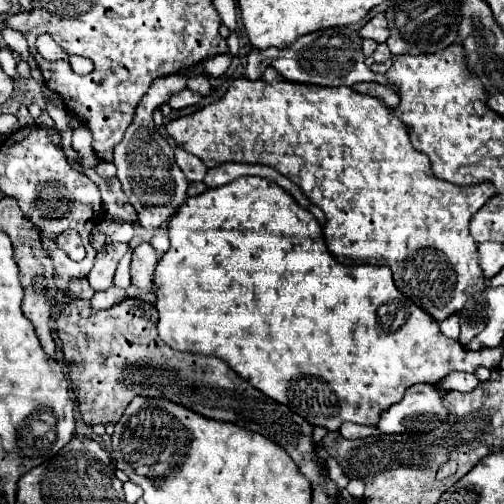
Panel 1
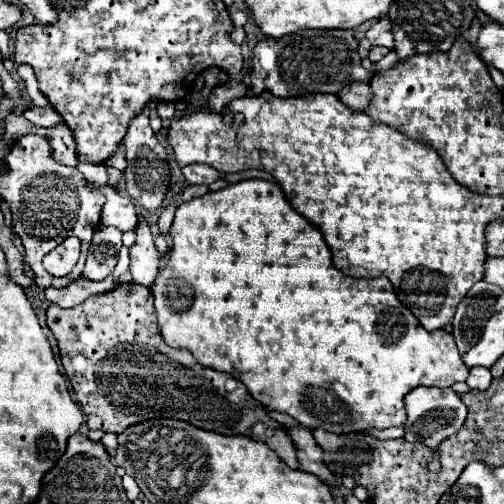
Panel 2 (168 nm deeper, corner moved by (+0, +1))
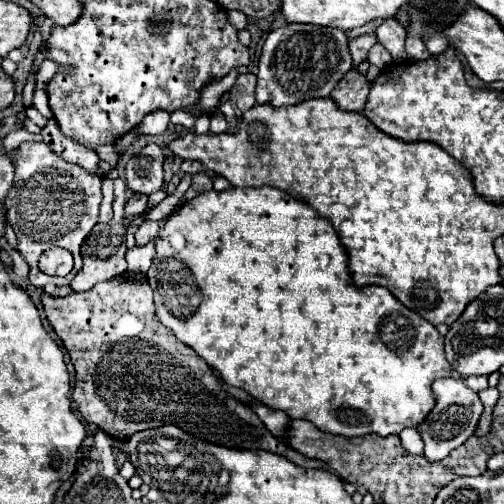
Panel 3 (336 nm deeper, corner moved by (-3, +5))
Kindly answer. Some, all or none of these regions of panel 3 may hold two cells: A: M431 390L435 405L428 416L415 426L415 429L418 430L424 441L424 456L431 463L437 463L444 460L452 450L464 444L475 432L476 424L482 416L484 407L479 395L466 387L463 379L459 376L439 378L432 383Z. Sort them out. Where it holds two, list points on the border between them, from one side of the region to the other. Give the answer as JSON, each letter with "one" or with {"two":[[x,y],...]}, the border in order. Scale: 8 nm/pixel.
{"A":"one"}

